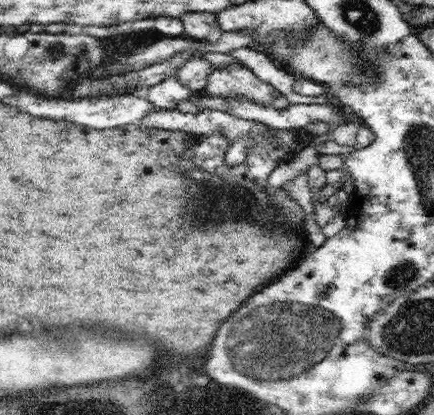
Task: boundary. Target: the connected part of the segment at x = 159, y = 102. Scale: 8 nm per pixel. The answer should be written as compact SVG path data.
M171 77L161 84L150 86L146 99L153 110L175 110L180 107L181 102L187 101L193 95L175 77Z

